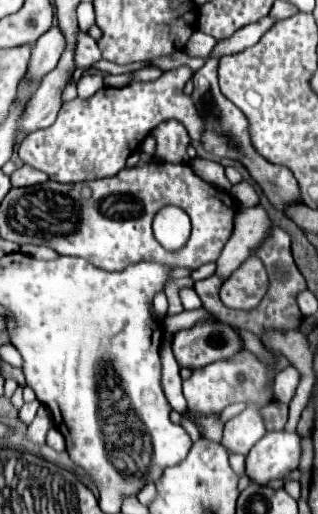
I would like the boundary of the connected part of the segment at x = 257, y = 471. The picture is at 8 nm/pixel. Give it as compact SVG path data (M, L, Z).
M271 431L249 451L245 459L245 475L257 485L267 485L297 469L299 457L301 437L297 431Z

